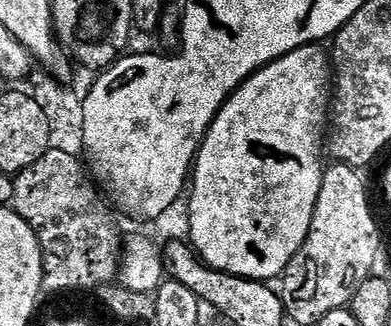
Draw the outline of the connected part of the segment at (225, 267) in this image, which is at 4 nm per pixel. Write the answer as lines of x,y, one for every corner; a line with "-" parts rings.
313,44
311,46
303,46
298,48
294,52
285,54
283,58
279,58
277,62
271,62
269,66
264,66
260,70
257,70
252,77
247,78
239,88
236,89
235,94
224,103
224,106
218,112
218,116
212,121
212,127
208,129
208,135
204,137
204,142
200,145
200,153
196,155
196,161
194,163
194,169
190,175
190,194
192,190
192,199
188,202
188,234
190,239
190,245
193,250
199,255
205,264
210,267
211,270
221,270
223,274
233,274
239,278
253,278
255,282
268,282
273,280
272,278
279,279
292,262
292,258
302,248
302,244
306,240
306,236
310,232
310,224
314,220
314,208
318,204
318,192
322,188
322,180
324,179
324,171
326,169
326,162
320,159
320,149
325,149
326,146
326,127
330,122
330,58
326,53
325,47
320,44

